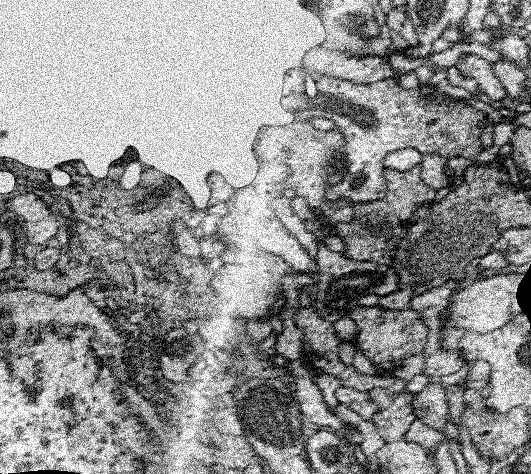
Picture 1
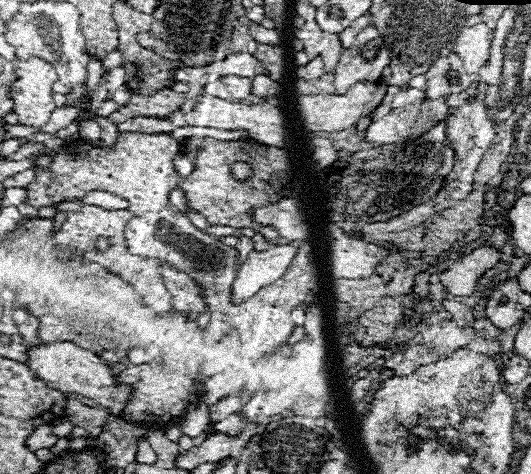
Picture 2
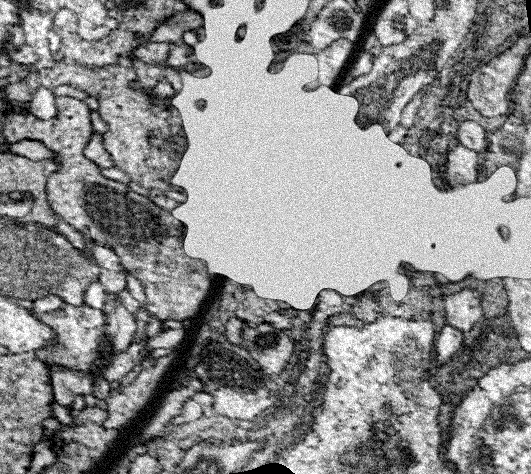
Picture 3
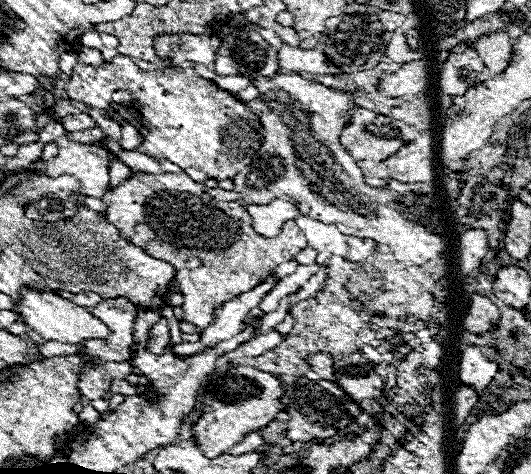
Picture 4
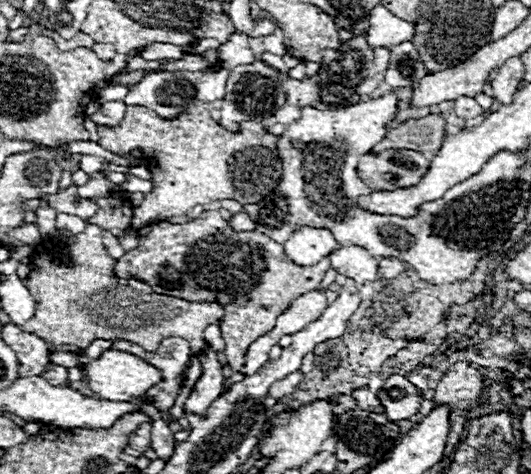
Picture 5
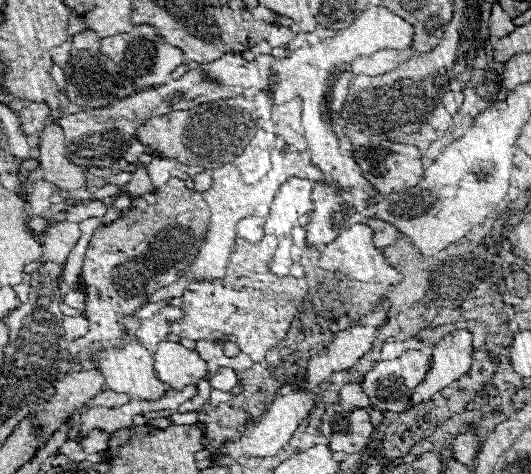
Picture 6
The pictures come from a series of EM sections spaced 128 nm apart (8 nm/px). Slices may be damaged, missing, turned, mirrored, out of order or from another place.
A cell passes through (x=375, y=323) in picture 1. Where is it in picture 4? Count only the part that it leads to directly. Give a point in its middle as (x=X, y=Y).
(x=120, y=314)

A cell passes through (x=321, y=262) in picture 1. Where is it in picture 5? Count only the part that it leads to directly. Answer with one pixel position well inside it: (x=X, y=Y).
(x=212, y=385)

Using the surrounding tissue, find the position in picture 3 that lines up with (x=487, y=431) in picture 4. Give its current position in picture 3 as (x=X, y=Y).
(x=468, y=389)

